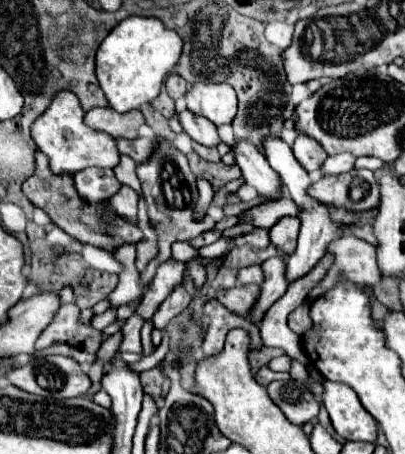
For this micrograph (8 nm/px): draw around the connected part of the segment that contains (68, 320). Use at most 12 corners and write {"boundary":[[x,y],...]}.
{"boundary":[[79,307],[57,309],[35,351],[55,343],[97,353],[101,333],[79,323]]}

